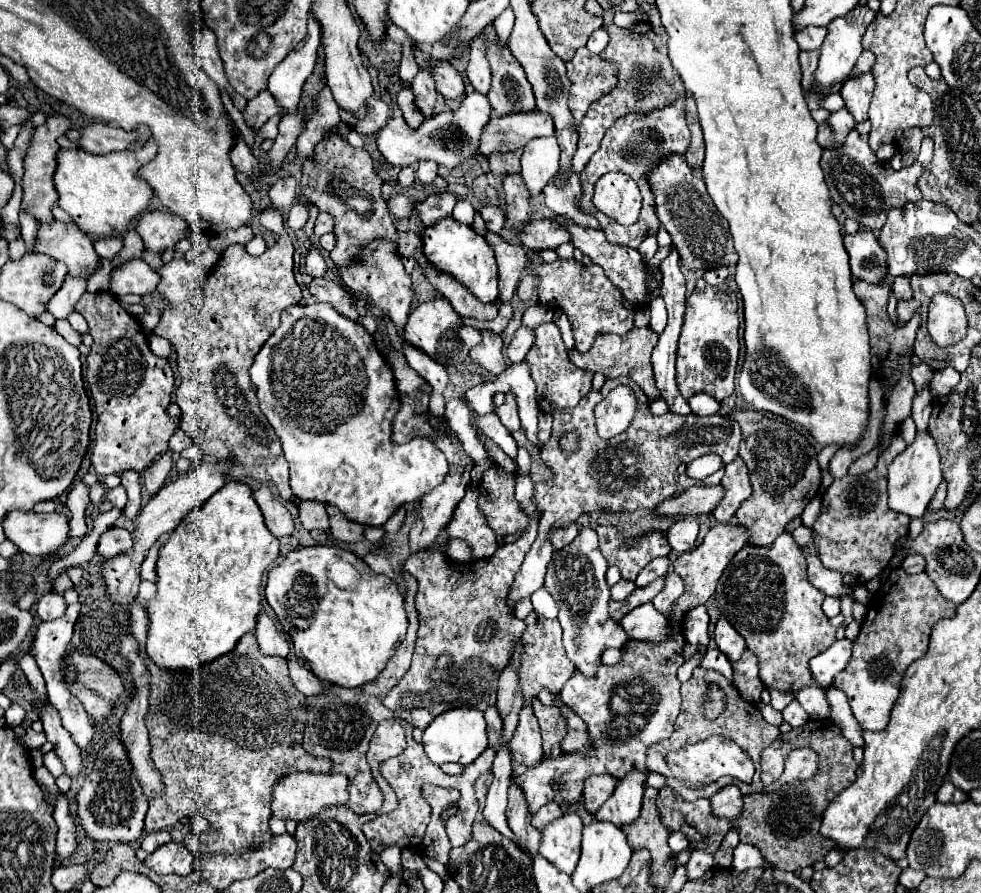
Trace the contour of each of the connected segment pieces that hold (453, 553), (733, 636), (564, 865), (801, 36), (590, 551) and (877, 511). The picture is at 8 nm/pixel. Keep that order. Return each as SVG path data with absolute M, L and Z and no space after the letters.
M448 539L448 557L452 557L454 561L472 561L472 547L468 545L468 541L464 539Z
M720 619L716 629L714 629L714 641L718 645L718 649L728 657L730 663L740 661L742 653L746 651L744 639L740 637L740 633L736 633L736 629L732 629L732 625L728 625L728 621Z
M564 813L542 831L540 855L556 869L572 875L580 861L584 823L576 813Z
M808 26L802 30L796 29L795 39L800 45L802 51L812 51L812 49L820 49L822 41L826 37L825 26Z
M582 529L578 537L564 547L562 551L554 551L554 557L548 565L544 587L560 605L558 621L564 629L564 647L566 655L572 665L584 677L596 677L598 667L602 665L600 655L610 649L622 649L630 639L626 631L616 625L608 617L608 601L610 601L610 587L606 585L606 571L608 563L598 549L598 535L594 529Z
M896 435L892 439L892 443L884 449L884 453L880 455L876 467L860 477L842 477L842 479L836 479L824 493L824 507L822 507L822 513L818 517L818 521L814 523L814 531L816 531L816 537L814 537L814 547L818 549L818 557L820 561L824 563L824 567L828 569L836 569L842 573L844 577L844 583L850 585L850 587L856 587L856 585L864 585L868 583L870 579L878 577L890 563L890 559L894 557L894 549L896 549L896 543L908 535L908 523L910 523L910 517L908 515L900 515L896 511L892 511L888 507L888 493L886 493L886 481L888 481L888 465L896 459L896 455L900 455L902 451L906 449L906 441Z

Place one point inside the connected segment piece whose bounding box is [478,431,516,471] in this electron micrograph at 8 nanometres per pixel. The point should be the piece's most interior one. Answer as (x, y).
(496, 454)

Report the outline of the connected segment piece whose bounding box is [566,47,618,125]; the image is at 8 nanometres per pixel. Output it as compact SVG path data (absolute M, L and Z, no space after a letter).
M580 47L574 55L574 59L566 63L566 69L568 69L568 79L572 81L568 103L570 103L570 111L576 119L576 125L580 125L586 111L588 111L588 105L598 101L600 97L604 97L606 93L610 93L618 85L618 65L616 63L612 65L612 63L604 61L600 55L590 53L586 47Z

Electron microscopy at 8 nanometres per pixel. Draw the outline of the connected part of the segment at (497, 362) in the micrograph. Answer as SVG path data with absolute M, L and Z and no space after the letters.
M484 331L482 343L476 349L472 349L470 357L482 371L488 371L492 377L498 377L502 371L506 371L502 337L498 337L492 331Z

